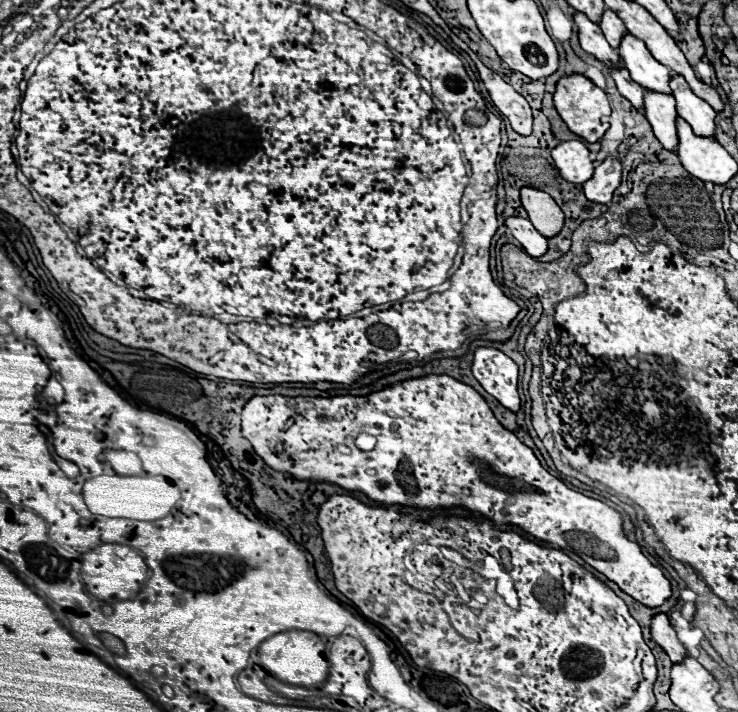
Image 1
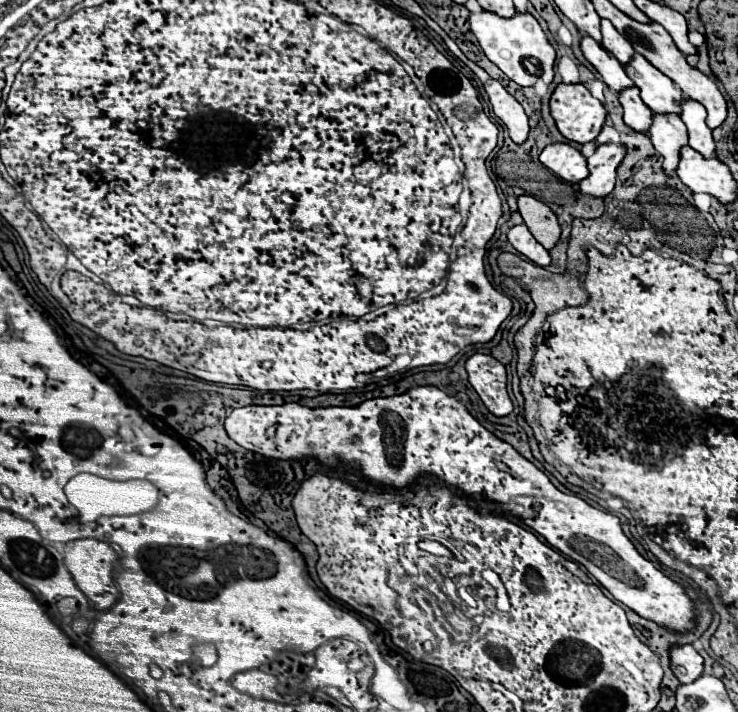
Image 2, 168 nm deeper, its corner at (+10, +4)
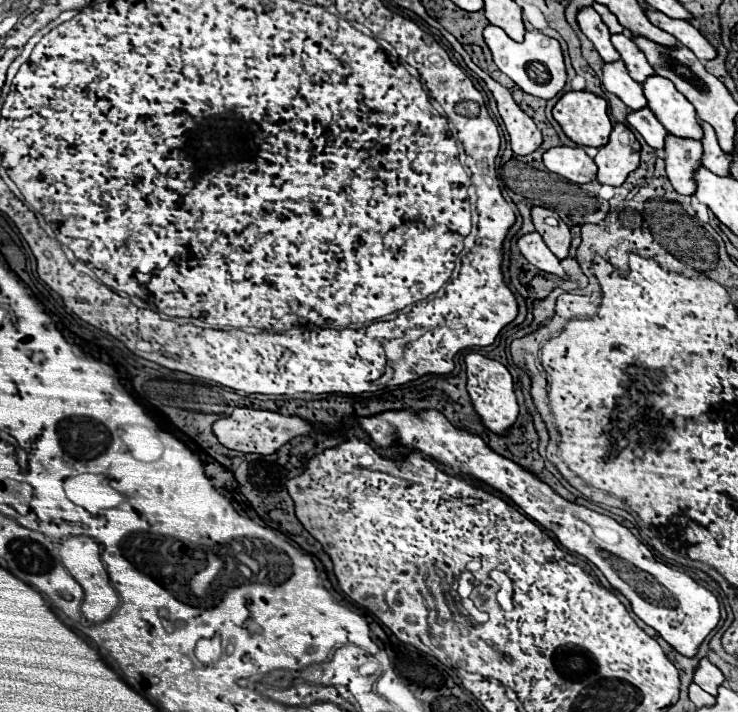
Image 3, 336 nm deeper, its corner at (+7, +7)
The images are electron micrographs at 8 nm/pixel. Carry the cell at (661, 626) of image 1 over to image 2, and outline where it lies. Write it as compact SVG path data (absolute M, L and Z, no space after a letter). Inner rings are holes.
M690 644L672 648L670 656L672 656L672 670L682 684L690 684L698 680L698 676L702 676L704 660Z

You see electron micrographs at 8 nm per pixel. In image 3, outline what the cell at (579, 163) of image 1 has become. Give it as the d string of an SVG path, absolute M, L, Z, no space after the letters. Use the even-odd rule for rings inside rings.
M551 147L543 153L543 163L551 173L571 181L571 183L589 183L597 175L597 165L581 147Z

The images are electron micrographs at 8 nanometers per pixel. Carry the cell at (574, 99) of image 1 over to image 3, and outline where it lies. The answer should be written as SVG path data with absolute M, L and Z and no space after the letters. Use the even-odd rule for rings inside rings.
M567 91L553 107L553 117L577 145L601 147L609 141L613 129L607 101L589 91Z

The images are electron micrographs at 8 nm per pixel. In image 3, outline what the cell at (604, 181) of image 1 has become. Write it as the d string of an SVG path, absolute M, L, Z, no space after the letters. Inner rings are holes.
M617 123L611 131L609 143L599 147L595 155L595 165L599 167L597 181L619 187L627 175L639 165L641 145L635 139L633 131L623 123Z

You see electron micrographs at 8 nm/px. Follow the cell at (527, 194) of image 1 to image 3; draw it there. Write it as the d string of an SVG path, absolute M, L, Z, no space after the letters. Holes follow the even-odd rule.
M531 207L531 219L533 219L535 231L543 237L545 245L559 259L563 259L571 245L571 233L569 233L569 227L557 215L557 211L547 207Z

